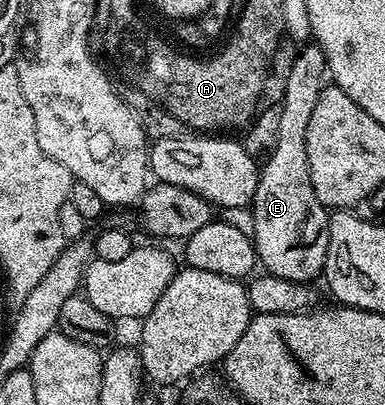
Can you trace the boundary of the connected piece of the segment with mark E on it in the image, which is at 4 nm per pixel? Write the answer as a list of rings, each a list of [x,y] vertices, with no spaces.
[[[316,43],[306,44],[302,49],[305,50],[294,59],[293,66],[289,69],[289,78],[285,81],[285,98],[280,98],[279,101],[281,106],[279,139],[272,151],[264,158],[259,169],[259,183],[251,206],[251,214],[253,213],[251,236],[260,268],[264,272],[275,275],[279,279],[309,283],[314,280],[312,277],[322,276],[329,242],[331,213],[315,195],[315,187],[311,187],[311,171],[307,163],[307,147],[305,146],[307,122],[311,119],[311,111],[315,111],[315,103],[319,103],[319,95],[326,84],[327,66],[323,51]]]

